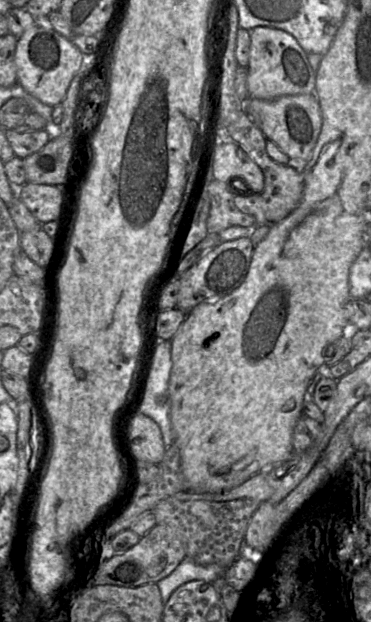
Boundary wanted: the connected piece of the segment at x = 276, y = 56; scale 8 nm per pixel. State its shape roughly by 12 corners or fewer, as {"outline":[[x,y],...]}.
{"outline":[[250,30],[247,88],[273,100],[315,92],[315,71],[286,31]]}

